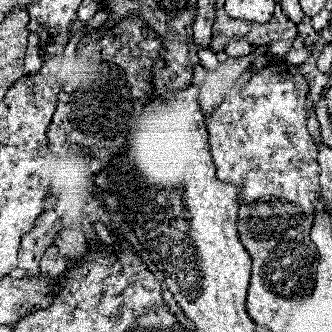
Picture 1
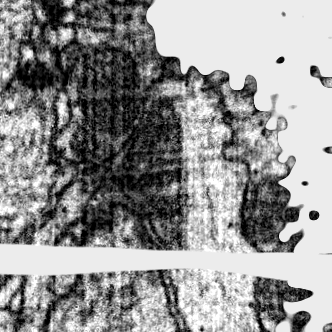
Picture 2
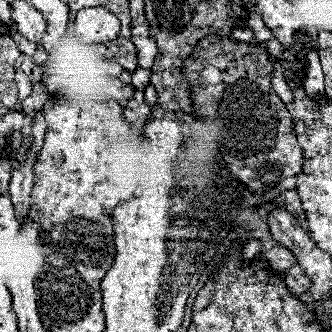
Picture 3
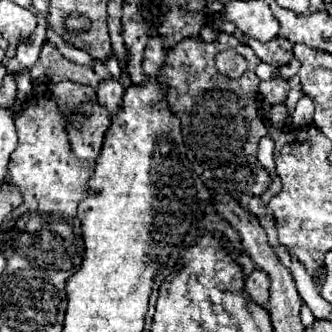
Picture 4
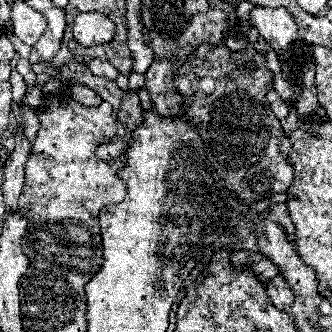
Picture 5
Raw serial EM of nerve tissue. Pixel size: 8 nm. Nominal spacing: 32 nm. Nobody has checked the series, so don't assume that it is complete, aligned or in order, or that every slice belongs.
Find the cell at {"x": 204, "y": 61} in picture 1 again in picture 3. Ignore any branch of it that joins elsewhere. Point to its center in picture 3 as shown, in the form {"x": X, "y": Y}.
{"x": 140, "y": 76}

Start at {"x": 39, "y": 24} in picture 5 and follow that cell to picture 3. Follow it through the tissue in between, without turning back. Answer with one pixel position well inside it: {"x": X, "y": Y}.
{"x": 32, "y": 25}

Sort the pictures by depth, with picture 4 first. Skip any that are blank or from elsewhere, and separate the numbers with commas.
4, 2, 5, 3, 1

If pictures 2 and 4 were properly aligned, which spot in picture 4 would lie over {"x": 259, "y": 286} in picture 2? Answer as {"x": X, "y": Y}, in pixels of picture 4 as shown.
{"x": 62, "y": 295}

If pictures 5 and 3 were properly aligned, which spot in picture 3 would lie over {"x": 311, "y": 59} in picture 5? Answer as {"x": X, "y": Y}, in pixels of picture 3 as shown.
{"x": 315, "y": 44}

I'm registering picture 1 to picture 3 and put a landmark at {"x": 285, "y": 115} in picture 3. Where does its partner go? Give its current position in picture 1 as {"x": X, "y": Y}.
{"x": 63, "y": 95}

